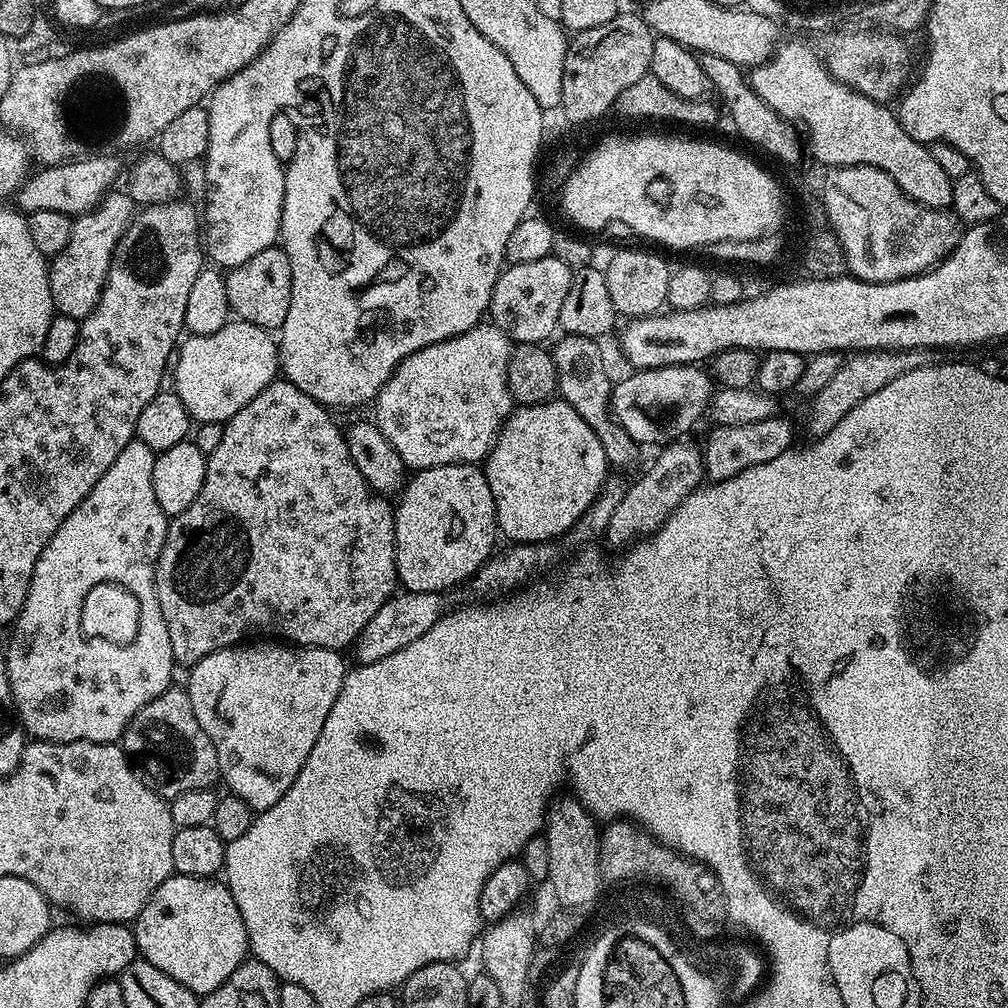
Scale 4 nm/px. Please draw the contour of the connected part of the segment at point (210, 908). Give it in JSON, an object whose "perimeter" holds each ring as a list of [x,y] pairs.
{"perimeter":[[[179,874],[168,876],[166,882],[162,882],[162,886],[158,886],[158,890],[154,890],[154,894],[148,899],[146,906],[140,911],[140,915],[136,917],[134,931],[136,933],[136,951],[143,960],[150,962],[150,966],[158,966],[158,970],[162,970],[162,974],[170,974],[170,978],[174,978],[174,982],[182,982],[182,986],[186,986],[191,992],[195,992],[201,998],[209,996],[211,992],[218,990],[218,986],[226,984],[230,978],[230,974],[234,974],[234,970],[238,970],[238,966],[249,959],[250,956],[246,922],[242,922],[242,914],[230,894],[227,883],[221,882],[216,878],[181,876]]]}

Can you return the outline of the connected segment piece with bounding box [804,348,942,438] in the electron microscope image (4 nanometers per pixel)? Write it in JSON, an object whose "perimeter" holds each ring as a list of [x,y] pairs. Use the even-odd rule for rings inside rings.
{"perimeter":[[[881,348],[853,351],[842,362],[838,374],[834,374],[834,378],[830,378],[830,382],[826,382],[826,386],[822,386],[822,390],[811,397],[809,404],[812,405],[809,406],[808,417],[804,420],[805,430],[812,438],[830,434],[830,430],[834,430],[834,426],[838,426],[838,422],[842,422],[842,418],[846,418],[846,414],[850,414],[854,406],[858,406],[858,402],[870,398],[874,390],[882,390],[882,386],[894,382],[894,378],[910,374],[910,370],[925,368],[927,364],[938,364],[941,360],[941,353],[931,348],[911,348],[905,352]]]}

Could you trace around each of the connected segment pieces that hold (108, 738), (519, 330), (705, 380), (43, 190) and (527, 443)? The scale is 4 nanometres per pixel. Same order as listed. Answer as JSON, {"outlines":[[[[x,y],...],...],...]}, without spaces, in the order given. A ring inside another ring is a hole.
{"outlines":[[[[131,440],[126,450],[114,458],[114,466],[98,478],[94,490],[90,490],[90,494],[86,494],[82,503],[68,515],[66,522],[58,526],[54,538],[46,542],[38,558],[38,566],[34,566],[26,602],[10,628],[12,637],[8,640],[8,653],[2,656],[8,671],[12,704],[29,737],[53,740],[56,744],[79,740],[115,744],[123,737],[138,710],[142,710],[146,702],[154,702],[154,698],[173,683],[174,661],[166,624],[152,622],[152,636],[142,638],[144,644],[100,644],[98,634],[88,632],[84,626],[84,610],[94,590],[104,586],[156,586],[156,563],[166,542],[170,518],[162,506],[158,506],[158,498],[154,498],[155,461],[156,453],[146,446],[146,442]],[[138,652],[148,656],[152,652],[152,668],[124,668],[128,654]],[[94,658],[110,658],[112,662],[120,662],[118,666],[122,668],[106,668],[116,672],[96,672],[96,668],[88,668],[88,662],[92,664]]],[[[554,255],[538,258],[538,262],[508,264],[494,282],[494,290],[487,311],[491,323],[495,324],[498,330],[506,333],[509,340],[516,344],[543,345],[548,342],[546,340],[550,339],[549,341],[551,341],[553,339],[552,331],[555,333],[560,326],[562,301],[566,298],[566,293],[570,291],[570,278],[573,271],[574,269],[570,265],[560,262]]],[[[671,364],[665,368],[642,368],[625,380],[617,379],[611,395],[612,416],[639,446],[663,446],[687,437],[712,403],[714,381],[702,369],[695,364]]],[[[112,154],[85,156],[82,160],[70,160],[66,164],[50,164],[33,171],[14,197],[19,211],[27,214],[38,210],[58,210],[62,214],[83,216],[97,207],[99,202],[113,191],[116,180],[116,160]]],[[[561,398],[543,400],[540,404],[526,404],[512,411],[507,420],[500,425],[500,432],[492,444],[492,451],[489,452],[488,459],[483,461],[482,467],[486,478],[490,482],[490,490],[494,494],[496,527],[499,535],[501,537],[509,536],[509,541],[518,544],[543,544],[545,542],[552,542],[557,538],[563,537],[565,532],[575,528],[576,523],[582,518],[584,511],[600,496],[600,491],[604,489],[605,483],[609,479],[608,472],[610,473],[610,465],[606,454],[603,453],[598,434],[579,417],[577,410],[574,410],[573,406],[568,405]]]]}

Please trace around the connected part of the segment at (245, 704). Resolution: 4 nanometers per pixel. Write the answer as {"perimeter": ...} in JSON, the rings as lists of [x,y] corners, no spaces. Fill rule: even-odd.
{"perimeter":[[[244,642],[239,646],[223,648],[214,654],[206,654],[206,658],[191,665],[189,672],[192,673],[188,676],[186,691],[190,698],[190,706],[194,706],[194,718],[198,718],[198,726],[202,726],[202,730],[206,730],[210,742],[214,742],[214,750],[218,754],[220,775],[223,783],[228,783],[227,791],[231,795],[242,798],[242,802],[251,806],[253,813],[259,814],[265,812],[270,806],[274,806],[274,802],[278,802],[278,798],[282,798],[282,794],[286,794],[286,790],[290,790],[290,782],[294,782],[294,778],[298,778],[298,770],[302,770],[306,758],[310,758],[310,750],[314,750],[314,742],[318,742],[318,734],[322,734],[326,714],[330,714],[330,706],[334,706],[334,702],[342,690],[346,667],[344,668],[344,660],[340,656],[343,655],[334,648],[289,646],[284,642]]]}

